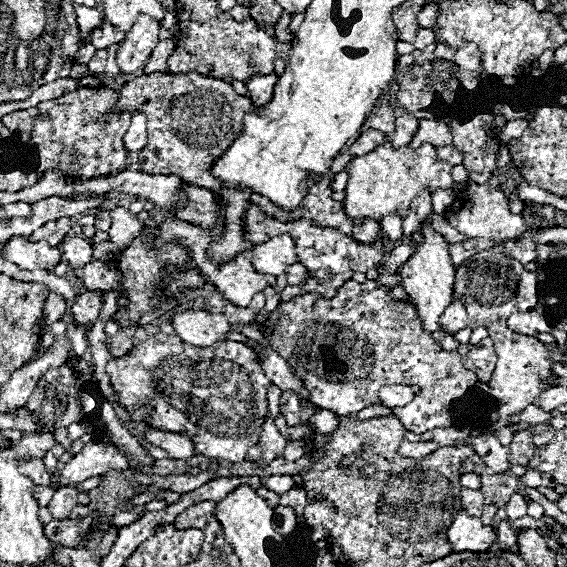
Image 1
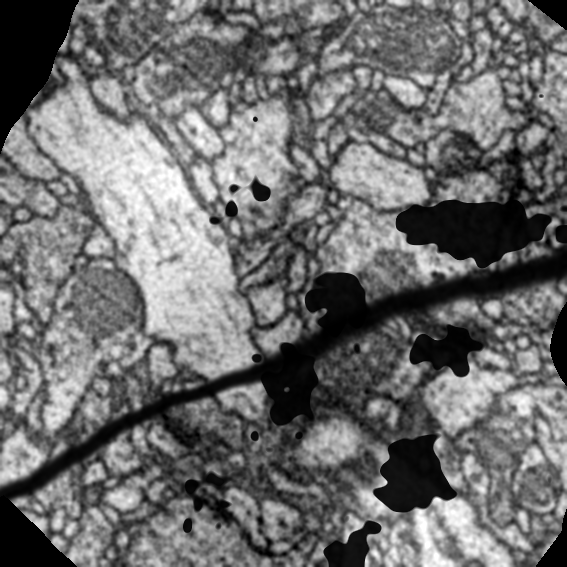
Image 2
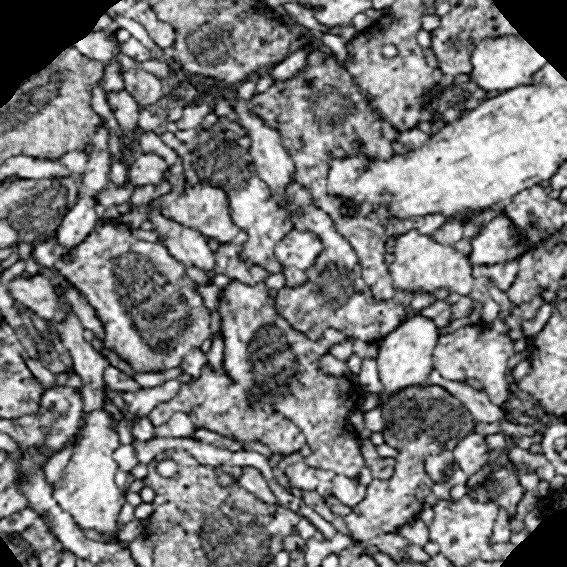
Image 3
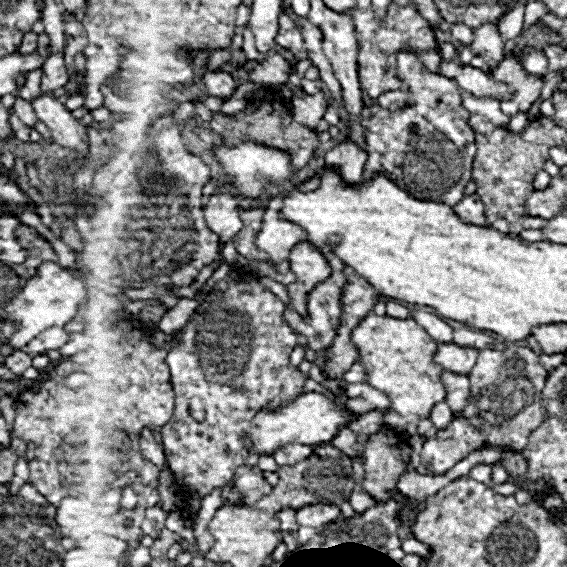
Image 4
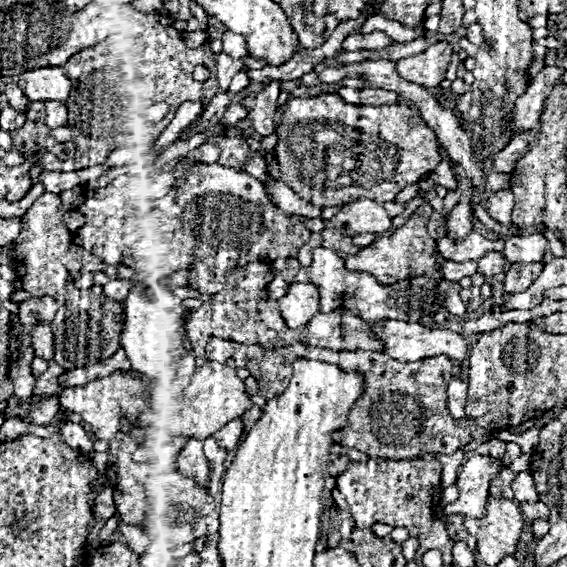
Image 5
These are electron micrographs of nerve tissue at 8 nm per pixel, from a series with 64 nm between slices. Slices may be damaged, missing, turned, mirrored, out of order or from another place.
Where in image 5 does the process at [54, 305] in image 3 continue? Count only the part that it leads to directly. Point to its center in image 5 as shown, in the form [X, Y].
[428, 69]

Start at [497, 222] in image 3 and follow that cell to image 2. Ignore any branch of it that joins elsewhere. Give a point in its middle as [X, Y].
[203, 137]

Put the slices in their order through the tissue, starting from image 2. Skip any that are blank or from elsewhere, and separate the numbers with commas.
2, 4, 1, 5, 3

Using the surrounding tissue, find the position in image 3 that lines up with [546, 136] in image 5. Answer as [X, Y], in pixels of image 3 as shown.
[16, 151]

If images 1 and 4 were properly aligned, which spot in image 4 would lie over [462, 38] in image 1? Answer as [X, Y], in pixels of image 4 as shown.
[559, 404]

